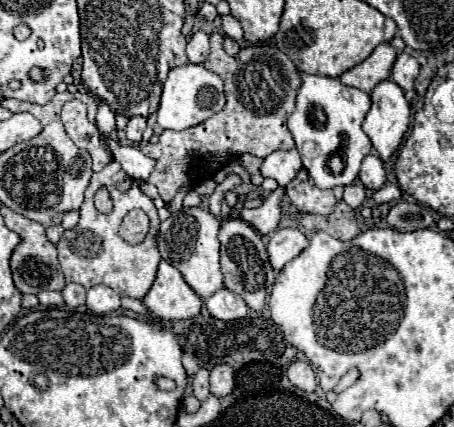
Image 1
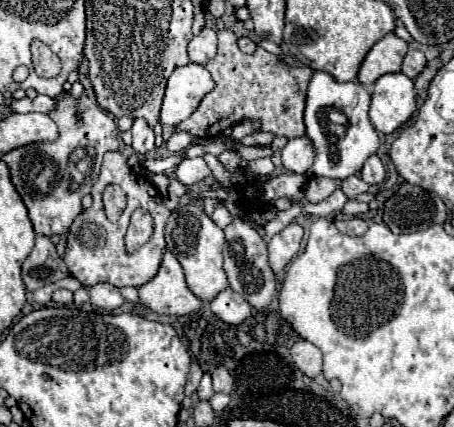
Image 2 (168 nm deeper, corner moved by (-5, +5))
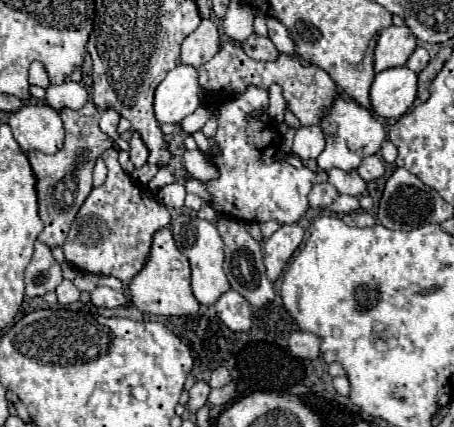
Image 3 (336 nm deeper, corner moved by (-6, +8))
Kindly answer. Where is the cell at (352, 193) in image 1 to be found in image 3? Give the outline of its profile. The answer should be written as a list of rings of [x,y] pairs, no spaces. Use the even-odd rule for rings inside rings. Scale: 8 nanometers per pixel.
[[[332,168],[328,172],[328,182],[338,188],[340,194],[350,194],[350,196],[362,196],[366,192],[366,182],[358,176],[356,170],[344,172],[338,168]]]

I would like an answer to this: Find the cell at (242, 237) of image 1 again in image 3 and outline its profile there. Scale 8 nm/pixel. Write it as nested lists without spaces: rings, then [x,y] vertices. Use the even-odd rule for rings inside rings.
[[[222,218],[218,224],[216,224],[222,240],[224,240],[224,254],[226,254],[226,260],[224,260],[224,272],[228,276],[228,282],[232,286],[232,290],[240,292],[252,306],[256,308],[262,308],[266,306],[268,302],[274,300],[274,286],[272,282],[268,280],[266,276],[266,270],[264,270],[264,260],[262,260],[262,248],[260,244],[248,234],[246,226],[242,220],[236,220],[236,218]]]

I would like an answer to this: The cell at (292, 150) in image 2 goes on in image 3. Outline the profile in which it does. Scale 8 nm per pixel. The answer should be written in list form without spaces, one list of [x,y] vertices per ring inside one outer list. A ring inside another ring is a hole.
[[[302,126],[296,130],[292,152],[302,162],[308,162],[308,160],[318,158],[324,146],[326,146],[326,140],[324,140],[324,132],[320,126]]]

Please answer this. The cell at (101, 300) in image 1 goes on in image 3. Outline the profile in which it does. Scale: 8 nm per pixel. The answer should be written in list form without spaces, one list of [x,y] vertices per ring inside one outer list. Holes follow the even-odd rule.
[[[106,286],[96,288],[96,290],[92,292],[92,304],[94,304],[94,306],[118,308],[118,306],[122,306],[124,302],[126,302],[126,298],[124,298],[124,294],[122,294],[122,292],[116,292],[116,290],[106,288]]]

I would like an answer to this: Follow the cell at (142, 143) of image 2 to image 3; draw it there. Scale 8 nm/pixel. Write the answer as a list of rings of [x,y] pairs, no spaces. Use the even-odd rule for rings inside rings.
[[[136,132],[132,134],[132,140],[130,140],[130,150],[128,150],[128,154],[130,154],[130,160],[132,160],[134,168],[140,168],[140,166],[144,166],[144,164],[146,164],[146,160],[148,160],[146,146],[142,144],[142,138],[140,138]]]

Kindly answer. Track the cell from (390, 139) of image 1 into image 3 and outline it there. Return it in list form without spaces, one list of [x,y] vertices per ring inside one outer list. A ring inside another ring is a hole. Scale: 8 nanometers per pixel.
[[[406,66],[388,68],[376,74],[370,100],[372,108],[382,118],[400,118],[416,100],[418,74]]]

